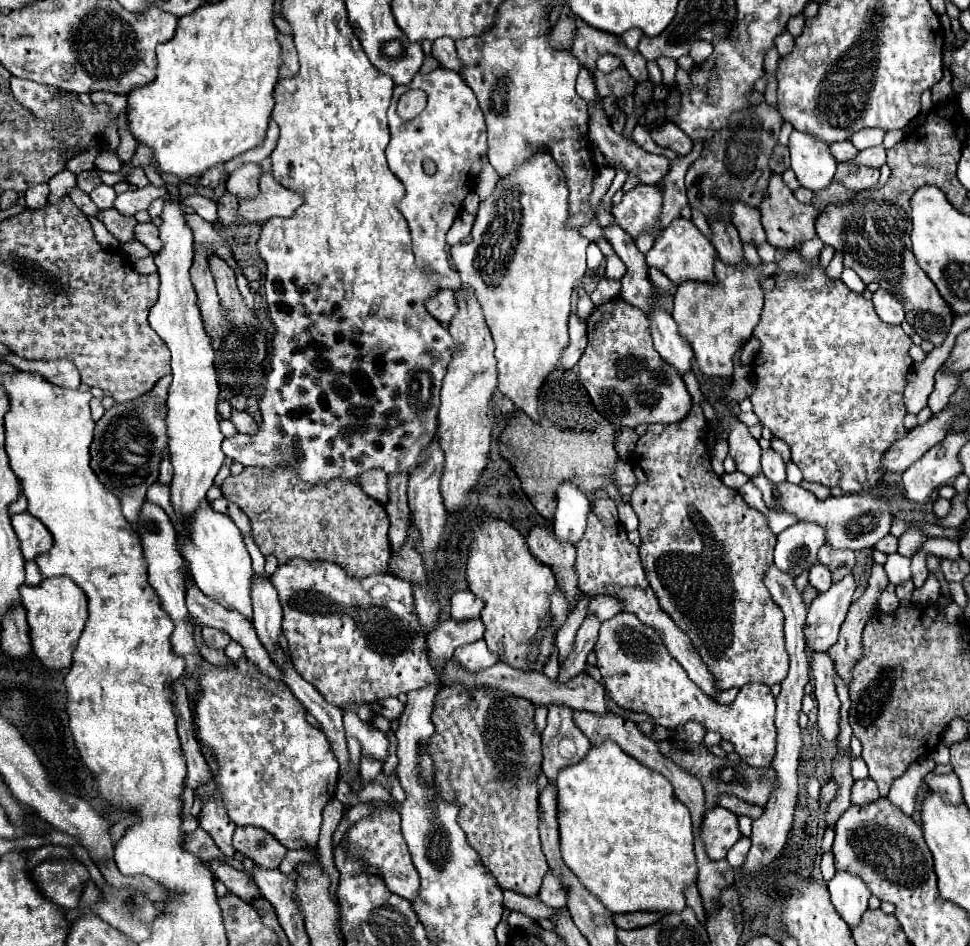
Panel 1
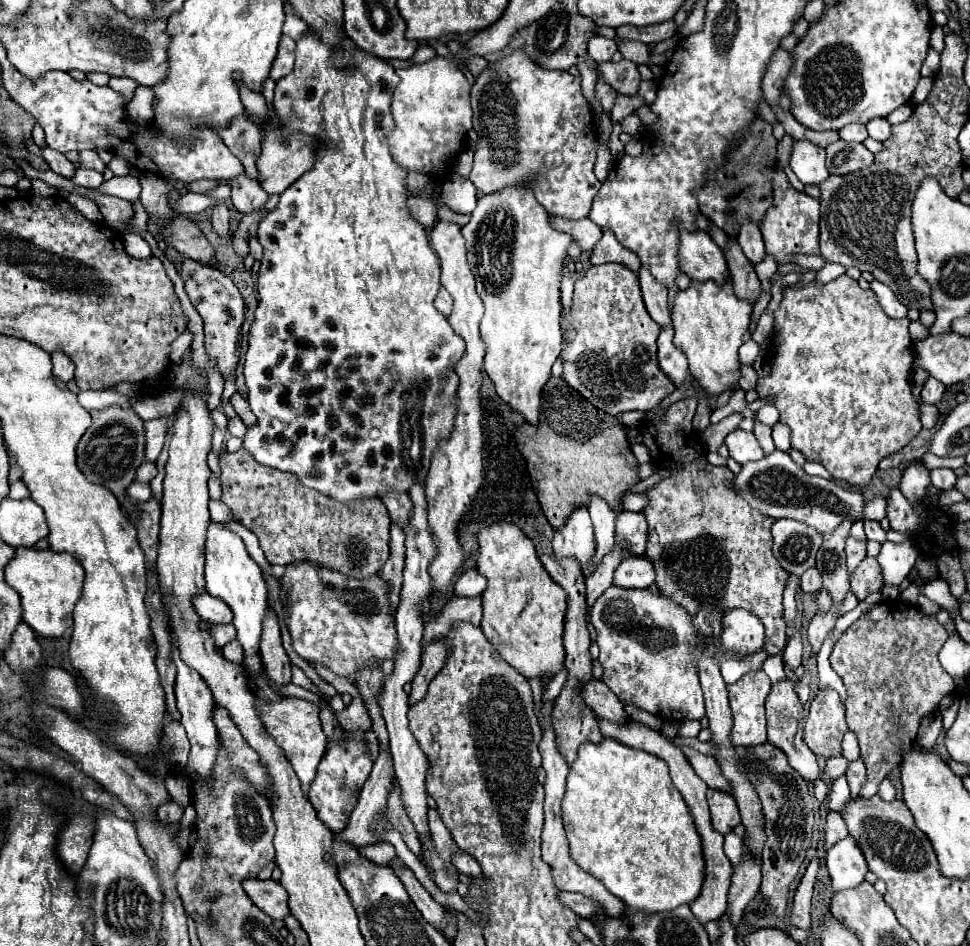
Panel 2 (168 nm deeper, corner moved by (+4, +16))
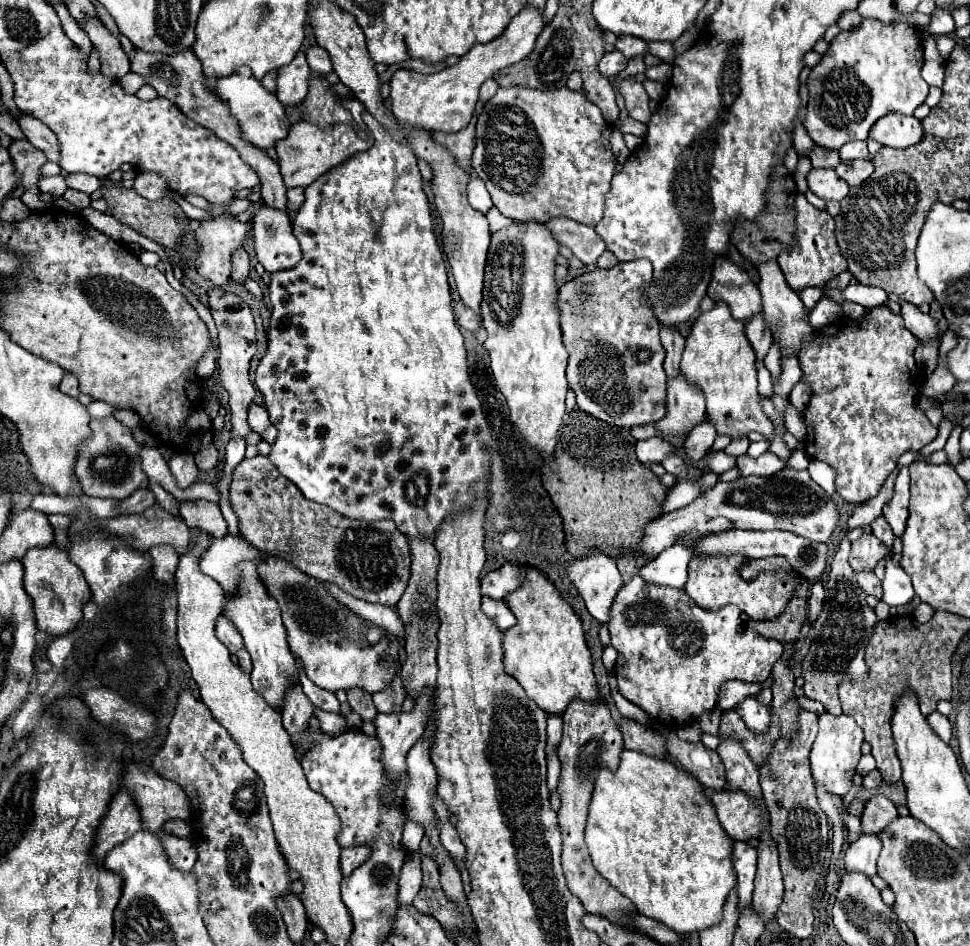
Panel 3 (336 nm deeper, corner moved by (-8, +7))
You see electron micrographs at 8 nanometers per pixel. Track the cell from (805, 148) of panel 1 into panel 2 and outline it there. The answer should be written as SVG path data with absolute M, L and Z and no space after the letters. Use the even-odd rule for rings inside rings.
M795 142L789 166L803 184L821 184L829 178L825 150L815 148L815 144L809 142Z

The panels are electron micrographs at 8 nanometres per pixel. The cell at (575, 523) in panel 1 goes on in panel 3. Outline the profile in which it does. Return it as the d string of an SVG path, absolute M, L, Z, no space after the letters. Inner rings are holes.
M595 549L589 557L575 559L567 567L567 577L583 597L587 611L597 621L609 621L609 607L623 587L623 577L615 559Z

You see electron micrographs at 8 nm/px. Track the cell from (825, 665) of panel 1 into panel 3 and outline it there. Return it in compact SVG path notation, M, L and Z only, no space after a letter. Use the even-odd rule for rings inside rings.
M825 713L819 717L819 733L811 749L811 773L815 781L825 785L827 791L843 797L849 793L853 785L855 767L861 759L861 743L863 743L863 731L849 715L831 715Z

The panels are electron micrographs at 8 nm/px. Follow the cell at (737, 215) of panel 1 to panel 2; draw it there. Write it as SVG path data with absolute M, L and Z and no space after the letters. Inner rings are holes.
M745 224L745 228L741 228L741 232L737 234L737 242L753 266L765 258L765 246L757 224Z

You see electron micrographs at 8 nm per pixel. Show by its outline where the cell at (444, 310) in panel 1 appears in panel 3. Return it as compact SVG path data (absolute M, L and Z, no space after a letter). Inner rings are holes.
M463 301L455 303L455 305L453 305L453 311L455 311L455 317L457 317L457 325L459 325L459 327L463 327L463 329L467 329L467 331L471 331L471 333L477 333L477 331L479 331L481 319L479 319L469 307L465 307Z

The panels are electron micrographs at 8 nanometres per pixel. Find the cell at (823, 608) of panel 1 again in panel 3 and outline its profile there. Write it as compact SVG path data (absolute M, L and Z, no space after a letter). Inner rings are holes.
M863 535L861 539L857 539L857 541L853 543L849 563L851 563L853 569L873 571L875 565L879 563L879 559L883 559L885 555L887 555L885 545L883 545L877 537L873 537L873 535Z

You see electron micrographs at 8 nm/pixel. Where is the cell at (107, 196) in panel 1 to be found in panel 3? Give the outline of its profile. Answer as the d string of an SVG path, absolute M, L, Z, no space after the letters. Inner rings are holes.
M71 173L65 177L67 185L71 189L77 189L77 191L83 191L87 195L95 193L97 189L101 189L101 179L93 177L93 175L87 175L87 173Z

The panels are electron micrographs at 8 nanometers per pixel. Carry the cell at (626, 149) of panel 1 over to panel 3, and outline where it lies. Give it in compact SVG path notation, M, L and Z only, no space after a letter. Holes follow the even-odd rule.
M659 65L659 67L647 67L647 71L645 71L645 75L649 77L649 79L655 79L655 81L661 81L661 83L665 83L671 75L667 75L665 73L665 69L671 69L671 65Z

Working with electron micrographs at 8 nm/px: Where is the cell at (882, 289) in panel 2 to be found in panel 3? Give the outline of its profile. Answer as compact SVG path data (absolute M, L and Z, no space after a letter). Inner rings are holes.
M901 301L901 317L903 317L903 321L905 321L905 327L907 327L919 341L923 341L923 339L933 339L933 337L939 335L937 323L935 323L929 315L921 313L919 307L911 305L909 301Z

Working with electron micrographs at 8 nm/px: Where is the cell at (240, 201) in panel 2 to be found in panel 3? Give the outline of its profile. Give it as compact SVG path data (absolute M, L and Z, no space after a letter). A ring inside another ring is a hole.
M261 203L253 215L253 241L257 261L269 273L291 269L301 259L301 249L291 233L291 219L287 211Z

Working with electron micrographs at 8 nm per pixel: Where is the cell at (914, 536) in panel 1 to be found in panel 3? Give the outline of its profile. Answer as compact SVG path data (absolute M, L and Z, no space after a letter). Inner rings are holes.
M901 467L895 481L893 499L883 507L883 517L887 519L887 523L891 525L897 537L901 537L907 525L907 517L909 517L907 505L909 505L909 467Z

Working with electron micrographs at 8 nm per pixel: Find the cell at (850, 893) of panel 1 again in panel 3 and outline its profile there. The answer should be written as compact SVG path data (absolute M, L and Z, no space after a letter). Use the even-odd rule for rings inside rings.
M861 835L849 845L845 853L845 869L858 871L868 877L877 874L877 860L881 852L881 841L877 835Z

